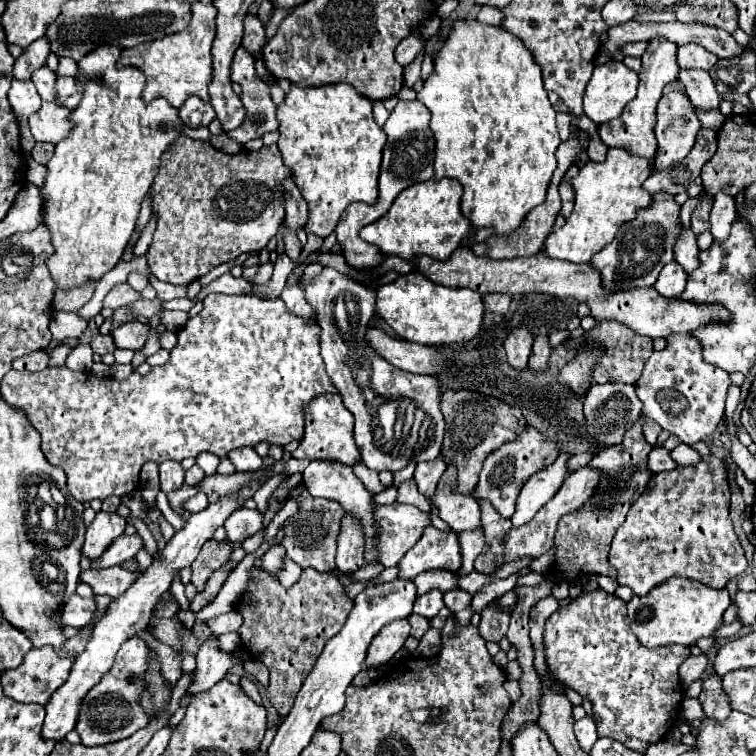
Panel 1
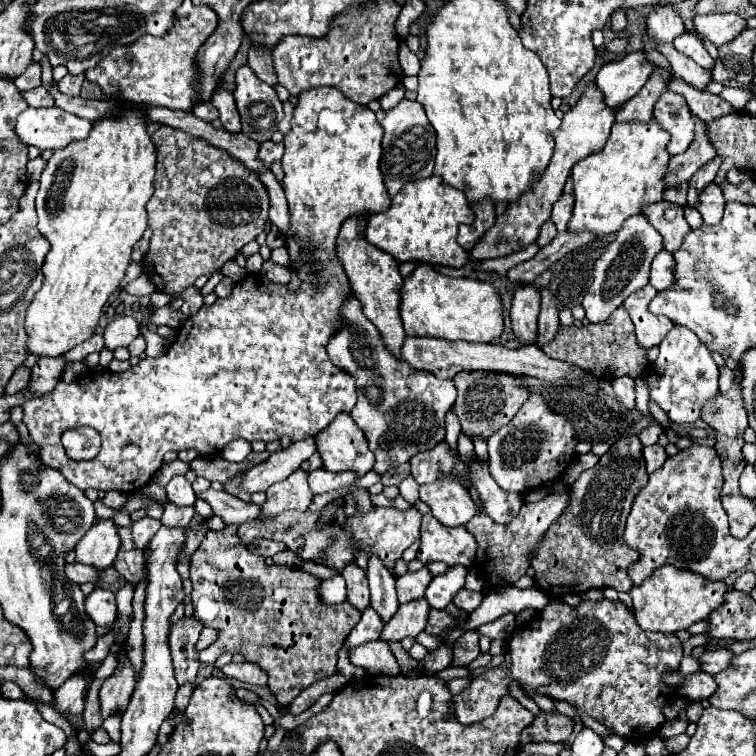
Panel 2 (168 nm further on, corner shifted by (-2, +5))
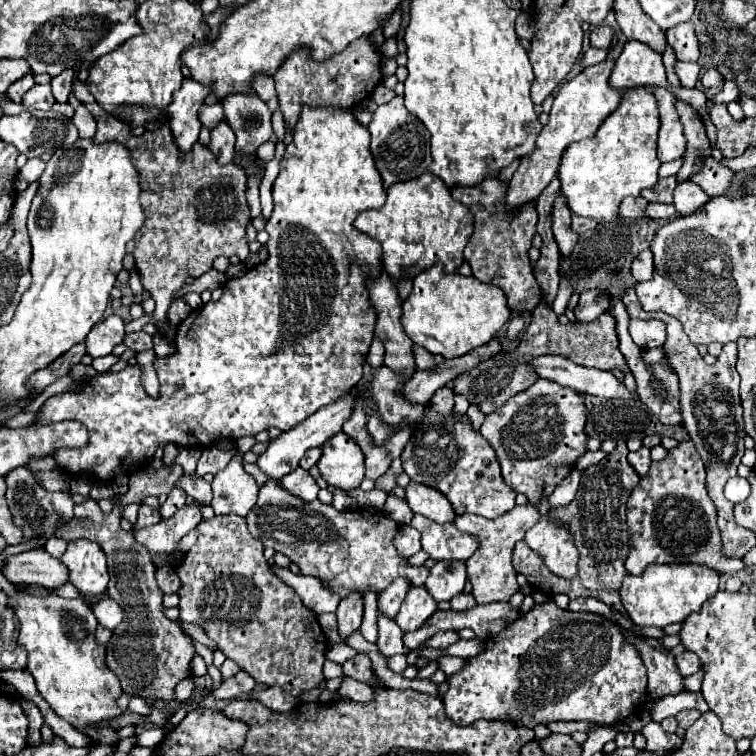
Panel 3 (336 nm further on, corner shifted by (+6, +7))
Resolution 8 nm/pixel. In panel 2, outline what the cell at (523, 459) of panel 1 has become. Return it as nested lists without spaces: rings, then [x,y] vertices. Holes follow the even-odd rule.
[[[532,394],[524,406],[516,412],[514,420],[494,432],[488,438],[488,462],[490,474],[498,486],[506,492],[528,492],[540,488],[552,480],[558,480],[568,464],[574,460],[574,448],[578,444],[576,430],[568,416],[550,412],[542,396]]]

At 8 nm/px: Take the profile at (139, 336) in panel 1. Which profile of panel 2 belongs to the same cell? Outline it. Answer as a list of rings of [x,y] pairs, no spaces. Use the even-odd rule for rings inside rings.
[[[116,316],[104,332],[104,346],[108,350],[116,350],[120,346],[128,346],[140,334],[138,322],[132,316]]]

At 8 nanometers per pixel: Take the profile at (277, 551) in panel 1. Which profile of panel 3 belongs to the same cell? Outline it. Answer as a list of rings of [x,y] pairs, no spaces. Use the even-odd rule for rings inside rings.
[[[268,480],[258,494],[256,506],[246,516],[248,532],[264,546],[286,554],[300,566],[302,574],[320,578],[338,596],[346,596],[354,590],[360,594],[366,588],[382,592],[394,578],[406,576],[412,586],[422,586],[428,576],[424,566],[408,566],[392,540],[398,532],[398,524],[384,512],[348,510],[338,512],[334,506],[326,506],[320,500],[302,502],[292,494],[286,494],[276,480]]]

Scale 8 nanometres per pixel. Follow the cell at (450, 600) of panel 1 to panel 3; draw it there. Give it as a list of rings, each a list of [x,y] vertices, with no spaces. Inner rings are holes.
[[[458,594],[458,596],[454,596],[452,600],[450,600],[450,606],[452,606],[452,610],[470,610],[470,608],[474,608],[476,606],[476,602],[474,602],[474,596],[472,594]]]

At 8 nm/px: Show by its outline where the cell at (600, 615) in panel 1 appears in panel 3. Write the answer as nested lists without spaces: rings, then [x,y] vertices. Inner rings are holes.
[[[546,600],[536,604],[526,616],[512,622],[502,634],[486,640],[484,650],[448,678],[448,692],[442,702],[454,724],[468,726],[480,718],[510,718],[534,728],[534,724],[554,720],[584,720],[594,724],[616,724],[642,710],[646,690],[646,668],[638,648],[628,642],[622,628],[592,612],[570,612]]]

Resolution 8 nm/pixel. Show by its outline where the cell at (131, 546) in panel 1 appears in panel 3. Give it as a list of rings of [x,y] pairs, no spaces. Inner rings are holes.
[[[142,504],[140,510],[138,510],[138,520],[136,520],[136,524],[132,524],[132,532],[138,532],[138,530],[142,530],[146,526],[152,526],[152,524],[158,524],[160,520],[162,520],[160,512],[156,512],[150,506]]]

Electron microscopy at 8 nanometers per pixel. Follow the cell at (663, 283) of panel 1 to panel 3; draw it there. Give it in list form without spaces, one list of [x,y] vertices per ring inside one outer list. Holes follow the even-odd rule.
[[[644,250],[634,262],[632,262],[632,276],[638,282],[650,280],[654,274],[654,254],[650,250]]]

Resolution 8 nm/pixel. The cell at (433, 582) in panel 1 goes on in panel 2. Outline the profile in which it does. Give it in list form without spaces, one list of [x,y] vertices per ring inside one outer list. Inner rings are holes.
[[[422,568],[418,572],[408,572],[396,580],[396,590],[398,590],[398,602],[406,604],[412,600],[418,600],[424,596],[424,588],[430,584],[432,574],[428,568]]]

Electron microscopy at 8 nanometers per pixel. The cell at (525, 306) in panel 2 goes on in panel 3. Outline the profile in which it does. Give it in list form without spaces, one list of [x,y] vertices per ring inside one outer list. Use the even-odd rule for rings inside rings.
[[[498,174],[486,178],[476,188],[452,188],[454,200],[466,204],[474,214],[474,232],[464,248],[464,258],[472,266],[472,276],[482,282],[500,286],[508,298],[508,306],[516,314],[532,312],[540,302],[540,286],[532,274],[532,262],[528,258],[528,248],[532,246],[532,236],[536,234],[536,208],[534,202],[524,206],[518,214],[506,212],[506,184],[500,182]]]

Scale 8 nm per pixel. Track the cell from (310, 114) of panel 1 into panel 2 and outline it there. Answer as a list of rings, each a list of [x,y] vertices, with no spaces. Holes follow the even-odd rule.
[[[312,88],[306,90],[298,96],[298,104],[294,108],[294,118],[292,118],[292,132],[284,136],[284,146],[286,146],[286,154],[282,156],[282,168],[284,168],[284,178],[282,178],[282,188],[286,192],[286,200],[290,204],[290,232],[286,234],[286,248],[290,254],[290,268],[298,274],[300,278],[300,286],[296,292],[292,292],[288,286],[282,284],[274,284],[270,280],[262,280],[262,278],[242,278],[240,282],[236,282],[232,294],[228,298],[218,298],[212,306],[202,306],[194,316],[190,316],[184,326],[178,332],[176,342],[168,348],[168,352],[164,356],[158,358],[142,358],[138,362],[138,366],[128,368],[126,372],[110,372],[110,374],[96,374],[96,372],[88,372],[88,376],[78,378],[76,382],[58,382],[58,386],[44,396],[34,396],[30,400],[24,402],[24,424],[30,432],[30,438],[34,440],[34,444],[40,446],[40,460],[44,464],[48,464],[50,468],[60,470],[68,482],[72,482],[74,486],[78,486],[80,490],[88,490],[88,488],[96,488],[102,492],[108,490],[118,490],[124,494],[132,494],[142,490],[150,478],[156,474],[156,470],[162,466],[162,458],[168,450],[180,452],[180,450],[196,450],[202,456],[214,456],[220,454],[222,448],[236,440],[236,438],[244,438],[248,442],[254,440],[280,440],[282,436],[290,436],[292,440],[302,440],[308,436],[316,436],[322,428],[326,428],[326,424],[330,424],[336,414],[340,412],[350,412],[356,404],[356,384],[354,378],[348,372],[342,372],[340,368],[332,366],[328,354],[326,354],[326,344],[330,340],[330,336],[342,326],[342,318],[340,318],[340,308],[342,302],[352,294],[350,288],[350,280],[336,256],[336,238],[340,232],[340,226],[344,224],[346,218],[360,218],[360,216],[370,216],[376,212],[384,212],[386,208],[390,208],[390,196],[386,192],[384,180],[382,180],[382,172],[380,172],[380,140],[382,140],[382,126],[378,124],[374,112],[366,106],[354,104],[352,100],[348,100],[342,92],[338,92],[338,88]],[[74,426],[92,426],[100,432],[102,436],[102,450],[94,460],[88,462],[74,462],[66,456],[62,444],[60,444],[60,436],[64,430],[70,430]]]

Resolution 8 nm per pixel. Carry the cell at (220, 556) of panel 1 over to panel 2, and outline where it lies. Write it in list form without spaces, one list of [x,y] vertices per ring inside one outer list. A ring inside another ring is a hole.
[[[226,526],[224,530],[220,532],[206,532],[200,548],[192,554],[192,564],[190,564],[190,580],[194,584],[194,590],[192,590],[192,604],[194,604],[194,618],[198,618],[200,622],[204,622],[206,626],[218,630],[218,638],[214,640],[214,644],[210,644],[206,650],[198,652],[198,660],[200,664],[214,664],[218,656],[222,656],[224,652],[228,654],[242,654],[246,662],[254,662],[256,666],[260,666],[266,674],[268,674],[268,686],[272,690],[272,694],[276,696],[278,704],[280,706],[288,706],[304,688],[308,688],[310,684],[314,684],[316,680],[322,680],[322,678],[328,678],[336,672],[336,652],[342,648],[342,640],[346,640],[346,632],[350,632],[350,628],[354,628],[354,624],[358,624],[360,620],[360,612],[356,608],[352,608],[348,602],[342,602],[342,604],[336,604],[336,606],[326,606],[320,602],[318,598],[318,586],[320,586],[320,580],[310,576],[308,572],[304,570],[298,570],[298,568],[282,568],[282,566],[268,566],[264,562],[264,556],[258,556],[258,554],[252,554],[248,552],[248,546],[240,540],[238,536],[238,526]]]

